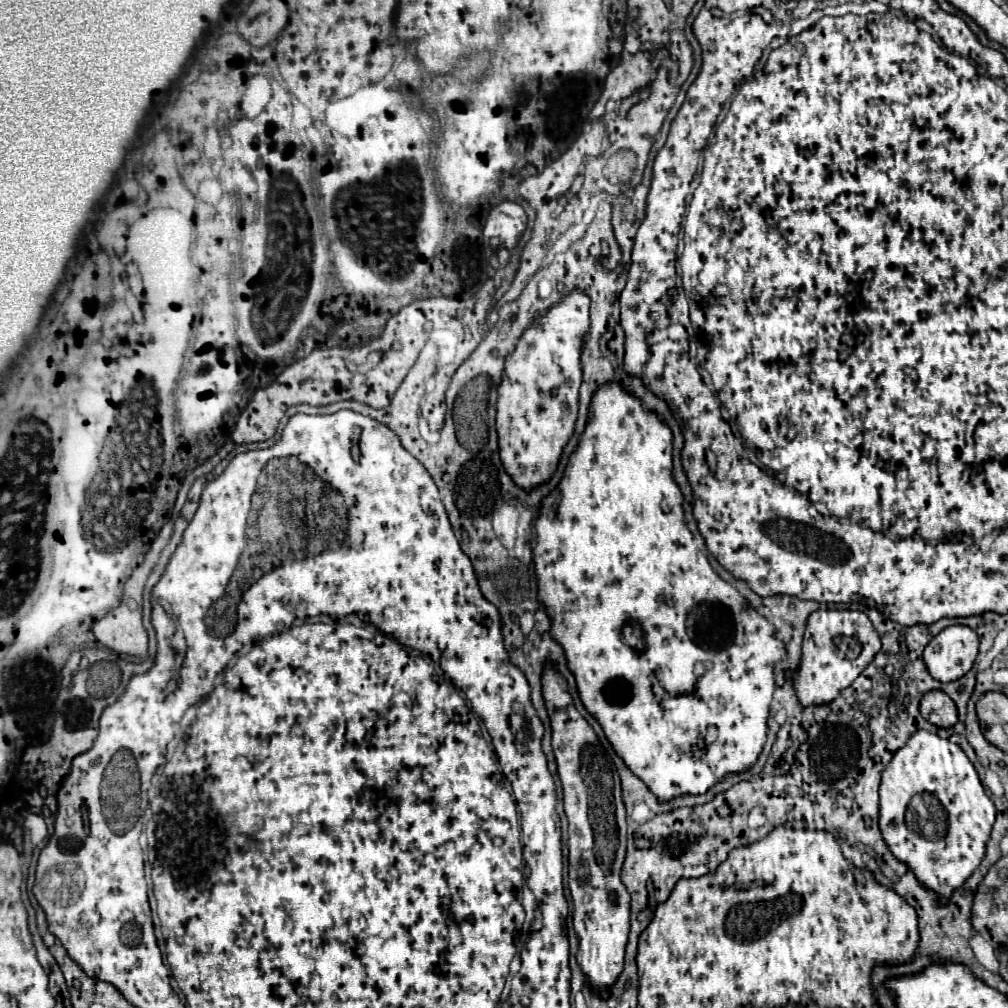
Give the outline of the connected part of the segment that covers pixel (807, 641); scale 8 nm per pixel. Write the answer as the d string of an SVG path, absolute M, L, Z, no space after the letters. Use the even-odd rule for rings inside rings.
M818 609L808 617L806 633L804 633L804 645L802 645L802 663L800 671L796 675L788 675L790 679L796 679L796 695L802 705L820 705L830 703L836 699L836 695L852 685L856 677L868 667L868 663L874 659L874 655L880 651L880 637L876 629L872 627L870 619L862 611L830 611L830 609ZM838 639L842 639L842 657L838 653Z

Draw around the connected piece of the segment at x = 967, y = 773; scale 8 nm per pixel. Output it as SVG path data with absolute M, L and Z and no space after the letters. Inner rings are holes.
M916 731L904 747L900 747L882 773L880 783L880 829L888 849L904 861L914 875L942 899L948 899L980 865L990 831L996 819L996 807L986 795L978 773L966 753L948 739L930 731ZM916 793L934 793L948 813L946 835L938 831L936 841L930 841L906 827L904 811Z

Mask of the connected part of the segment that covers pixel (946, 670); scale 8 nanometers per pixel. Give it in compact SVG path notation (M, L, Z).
M966 625L942 629L924 649L924 663L938 681L956 681L972 669L980 639Z

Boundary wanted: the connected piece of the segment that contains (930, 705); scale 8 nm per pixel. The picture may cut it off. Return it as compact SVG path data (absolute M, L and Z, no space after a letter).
M928 691L920 701L920 713L936 727L952 727L958 722L956 705L944 691Z

